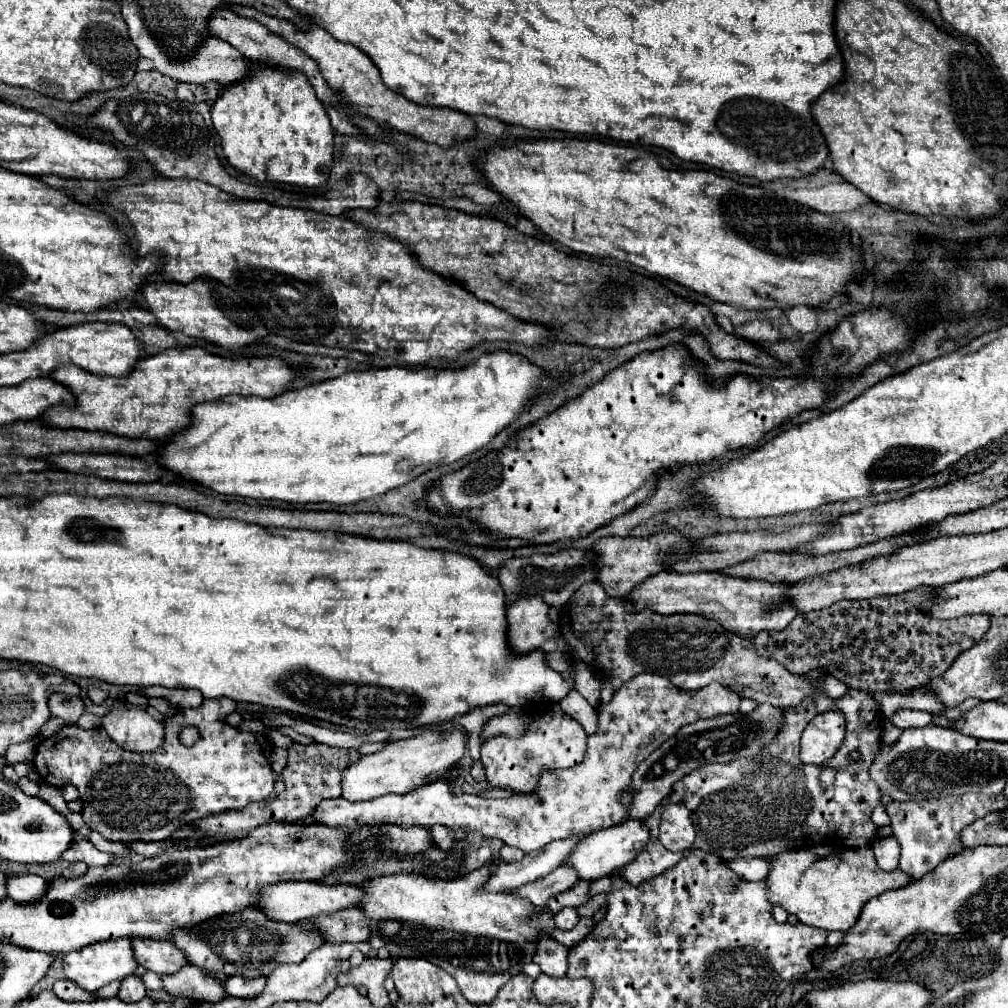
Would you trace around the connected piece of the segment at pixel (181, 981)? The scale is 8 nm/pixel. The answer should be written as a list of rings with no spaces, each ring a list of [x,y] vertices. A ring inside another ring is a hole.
[[[189,965],[175,975],[163,975],[163,989],[173,997],[207,1003],[217,1003],[227,997],[223,983],[217,977],[207,975],[203,969],[197,969],[197,965]]]

